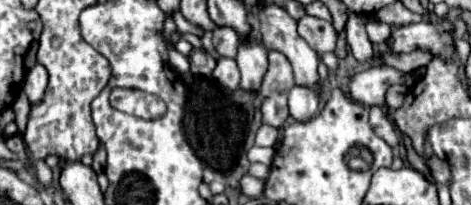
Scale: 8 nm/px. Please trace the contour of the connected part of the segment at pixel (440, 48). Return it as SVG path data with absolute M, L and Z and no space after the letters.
M424 21L396 27L386 39L386 45L388 49L394 49L394 53L410 53L414 49L422 49L442 57L452 55L452 37L446 33L440 35L434 25Z

